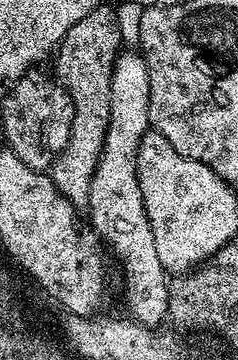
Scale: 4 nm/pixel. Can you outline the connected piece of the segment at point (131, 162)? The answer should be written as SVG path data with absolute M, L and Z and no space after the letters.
M127 51L120 52L119 58L115 61L113 67L113 75L111 76L111 91L109 93L109 127L105 135L105 147L101 151L101 159L97 163L97 171L93 175L93 187L90 191L89 203L87 205L88 212L91 212L91 225L92 230L97 231L97 236L104 246L109 247L115 252L115 257L119 260L119 265L123 268L123 301L127 304L130 320L138 321L140 325L148 327L162 326L162 321L168 320L169 314L167 308L169 307L169 295L171 294L171 286L169 284L169 274L166 268L161 263L161 259L157 256L157 243L153 239L153 227L149 223L149 215L145 211L145 203L141 199L141 183L137 179L137 151L139 150L139 141L144 135L149 132L151 120L149 119L149 71L147 65L143 62L142 52L135 51L135 53L127 53Z

